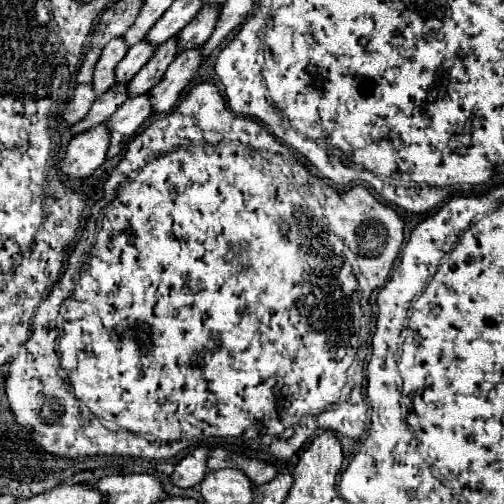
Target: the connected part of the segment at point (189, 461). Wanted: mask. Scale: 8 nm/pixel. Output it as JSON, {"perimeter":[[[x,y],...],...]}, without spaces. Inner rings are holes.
{"perimeter":[[[195,448],[193,452],[189,452],[173,470],[171,474],[171,482],[179,488],[193,488],[197,486],[203,476],[207,474],[207,468],[205,468],[205,456],[209,454],[207,448]]]}

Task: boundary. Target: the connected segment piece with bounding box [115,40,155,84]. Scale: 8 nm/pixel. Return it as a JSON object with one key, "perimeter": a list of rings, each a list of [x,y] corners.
{"perimeter":[[[141,40],[133,48],[129,48],[125,58],[115,68],[115,84],[131,82],[131,78],[141,70],[141,66],[147,62],[147,58],[153,56],[153,52],[155,52],[155,48],[149,48],[145,44],[145,40]]]}

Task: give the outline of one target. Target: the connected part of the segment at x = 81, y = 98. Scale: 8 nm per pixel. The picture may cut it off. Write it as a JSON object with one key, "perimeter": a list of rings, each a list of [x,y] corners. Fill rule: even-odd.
{"perimeter":[[[79,84],[75,88],[73,96],[67,100],[65,110],[61,112],[61,120],[65,120],[67,124],[75,124],[77,120],[81,120],[85,116],[85,112],[89,112],[93,100],[95,100],[95,96],[93,96],[91,84]]]}

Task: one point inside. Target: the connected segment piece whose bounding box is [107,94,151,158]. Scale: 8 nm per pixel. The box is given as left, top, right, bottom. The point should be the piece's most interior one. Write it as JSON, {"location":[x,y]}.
{"location":[124,123]}

